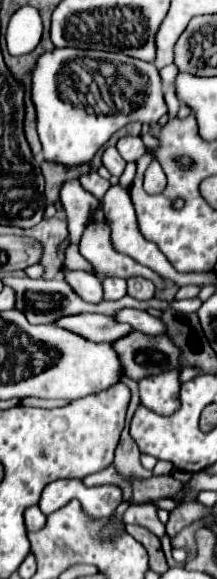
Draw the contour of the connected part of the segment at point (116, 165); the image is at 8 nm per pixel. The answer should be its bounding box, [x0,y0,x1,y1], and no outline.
[102,147,126,177]

